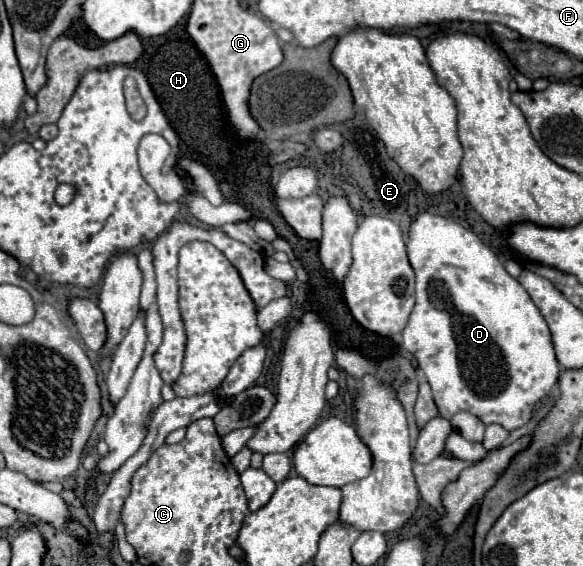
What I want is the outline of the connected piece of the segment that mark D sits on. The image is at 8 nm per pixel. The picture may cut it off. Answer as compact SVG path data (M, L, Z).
M419 213L417 215L417 219L409 227L407 251L409 251L409 261L411 261L413 269L415 269L415 275L417 275L417 285L415 285L415 299L417 299L417 303L415 303L415 307L411 311L407 327L403 329L403 349L409 351L417 359L419 369L425 373L425 377L427 377L431 389L433 389L433 397L435 397L439 415L445 417L445 419L451 419L459 411L469 411L471 415L479 417L485 425L499 423L507 431L513 431L513 429L519 429L519 427L527 425L529 419L531 419L531 411L533 411L535 403L551 393L551 389L557 385L559 373L561 373L561 367L559 367L557 357L555 357L555 347L551 345L551 331L549 331L543 315L539 313L539 309L531 301L529 293L519 285L519 281L515 277L511 277L505 271L501 259L473 231L469 231L469 229L461 227L459 223L449 221L449 219L441 217L441 215L431 215L431 213Z

